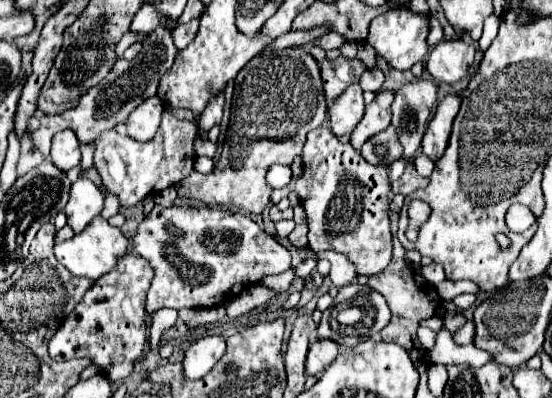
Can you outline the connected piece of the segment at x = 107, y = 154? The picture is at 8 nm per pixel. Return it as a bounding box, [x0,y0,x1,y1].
[94,110,198,206]

